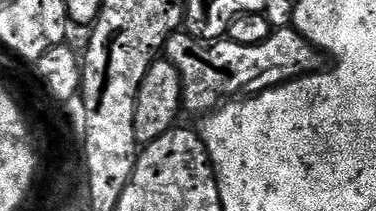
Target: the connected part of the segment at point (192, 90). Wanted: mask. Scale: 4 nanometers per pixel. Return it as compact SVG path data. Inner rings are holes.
M293 27L272 28L269 39L265 39L265 43L253 43L253 47L226 39L198 41L190 35L184 38L183 63L181 62L181 109L184 114L187 112L206 115L224 99L239 99L244 95L275 89L278 85L284 85L286 81L295 81L299 77L320 72L325 65L325 57L321 50L309 43L309 39L305 39Z

